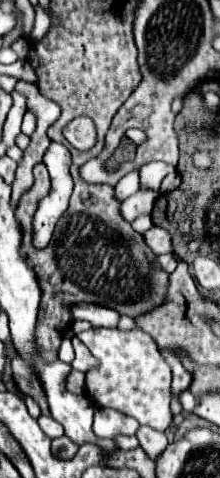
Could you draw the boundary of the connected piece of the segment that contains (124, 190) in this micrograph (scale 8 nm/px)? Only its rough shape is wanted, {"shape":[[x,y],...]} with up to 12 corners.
{"shape":[[138,172],[126,176],[114,186],[118,202],[138,190]]}

